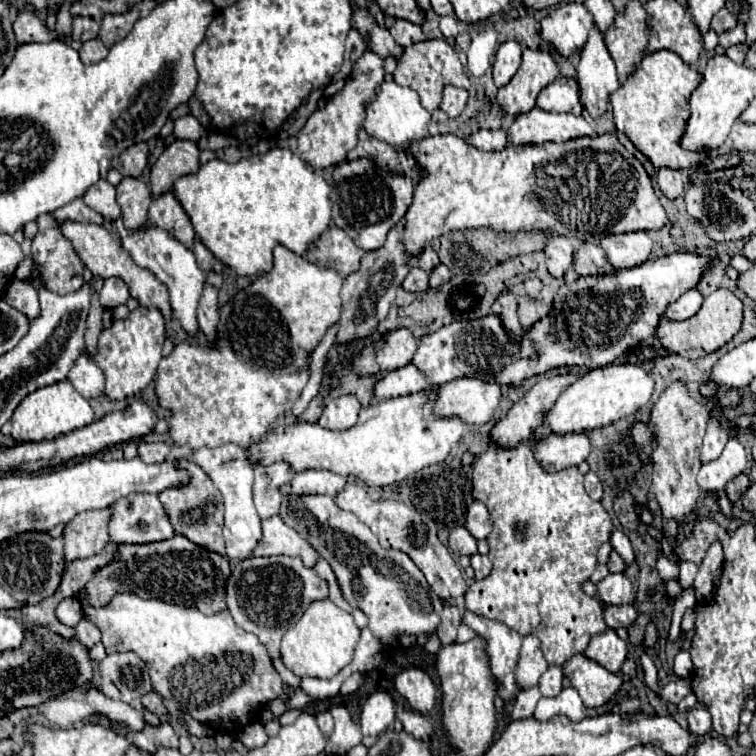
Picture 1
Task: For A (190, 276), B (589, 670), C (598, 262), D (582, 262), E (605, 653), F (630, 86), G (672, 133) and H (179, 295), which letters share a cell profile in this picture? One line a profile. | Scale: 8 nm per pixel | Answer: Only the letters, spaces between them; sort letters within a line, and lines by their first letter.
A H
B
C D
E
F G

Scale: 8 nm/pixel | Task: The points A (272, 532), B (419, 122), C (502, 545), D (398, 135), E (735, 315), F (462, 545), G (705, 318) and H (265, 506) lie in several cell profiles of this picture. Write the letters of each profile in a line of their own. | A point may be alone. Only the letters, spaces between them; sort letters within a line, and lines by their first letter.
A
B D
C
E G
F
H

